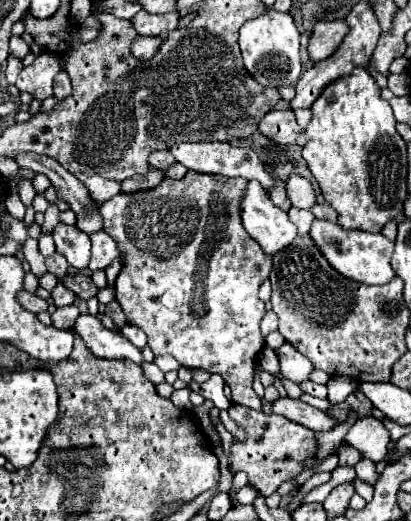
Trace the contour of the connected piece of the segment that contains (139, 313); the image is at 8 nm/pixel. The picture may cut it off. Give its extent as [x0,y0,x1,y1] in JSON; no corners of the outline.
[100,172,272,410]

